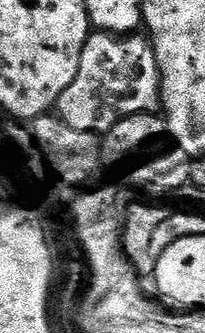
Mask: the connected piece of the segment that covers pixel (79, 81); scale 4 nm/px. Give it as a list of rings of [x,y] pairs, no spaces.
[[[92,33],[87,36],[85,49],[81,49],[77,77],[73,77],[69,89],[61,93],[53,111],[61,121],[65,121],[65,125],[102,136],[103,132],[113,129],[117,121],[125,121],[125,117],[137,113],[156,114],[163,102],[162,80],[157,53],[146,34],[117,36]]]

